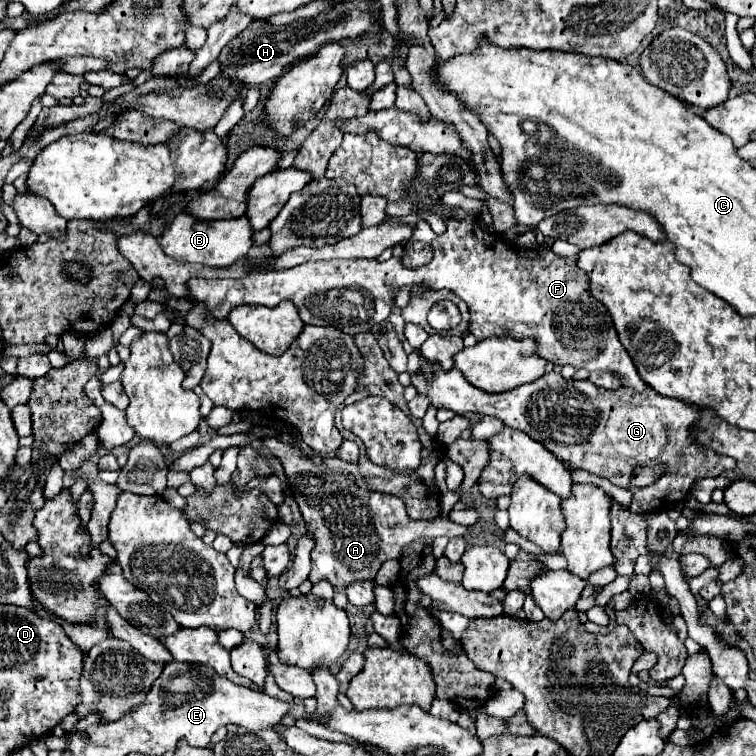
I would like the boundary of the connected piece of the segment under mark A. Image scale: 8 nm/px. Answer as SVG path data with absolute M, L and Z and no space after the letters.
M265 438L265 448L281 460L293 496L305 518L307 532L315 540L311 552L313 568L309 574L313 584L329 580L337 590L345 592L347 584L355 580L375 580L381 564L389 558L397 558L403 546L417 540L417 536L431 536L433 540L437 536L455 538L467 534L467 528L455 524L449 516L439 516L439 520L433 520L431 524L411 520L401 498L359 488L347 472L329 470L323 464L317 464L303 448L283 444L277 438Z

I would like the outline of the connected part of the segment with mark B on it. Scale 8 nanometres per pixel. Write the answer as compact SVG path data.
M181 212L163 230L161 246L163 252L175 260L187 260L211 268L221 268L221 266L231 266L249 252L249 248L253 246L253 228L247 216L233 220L197 220L195 216Z

